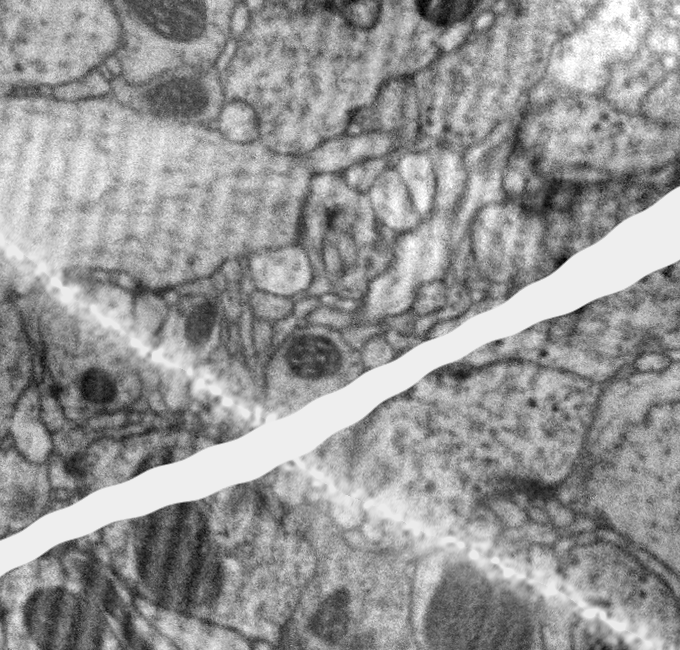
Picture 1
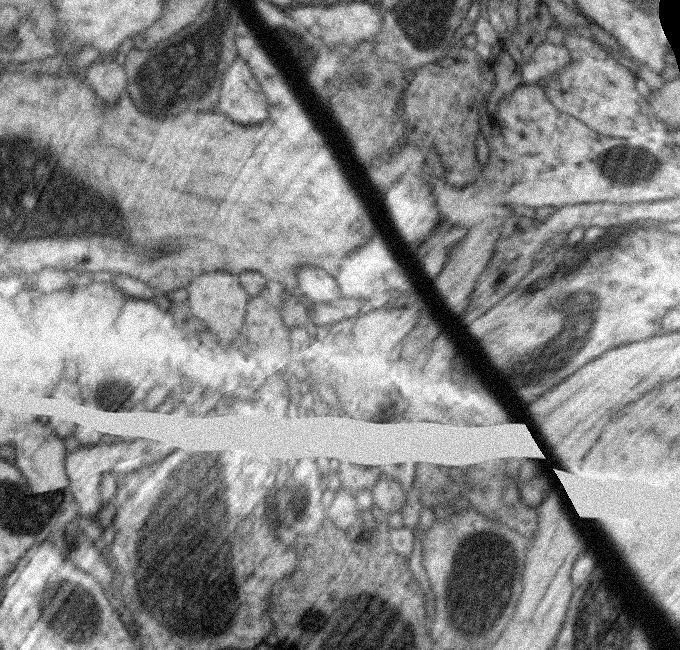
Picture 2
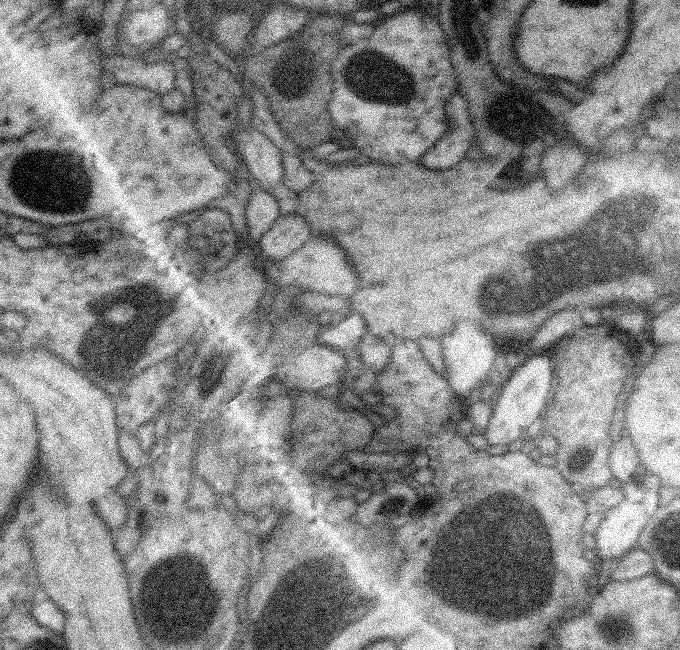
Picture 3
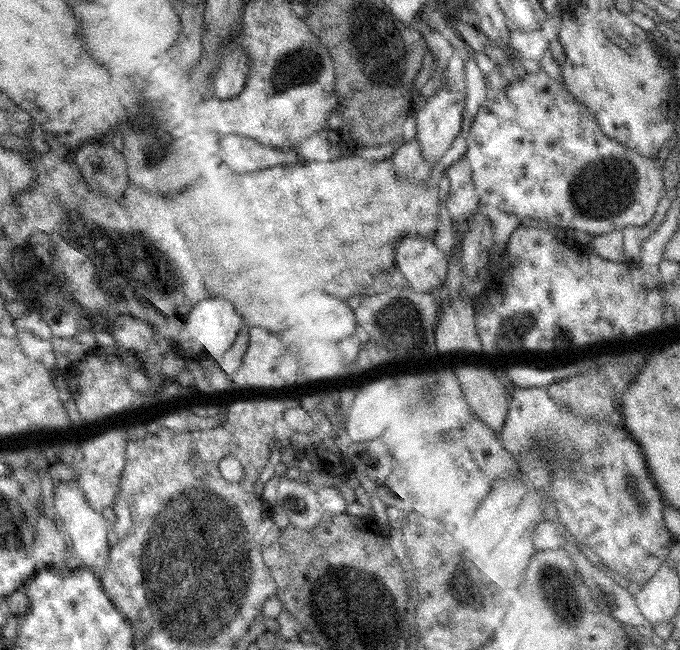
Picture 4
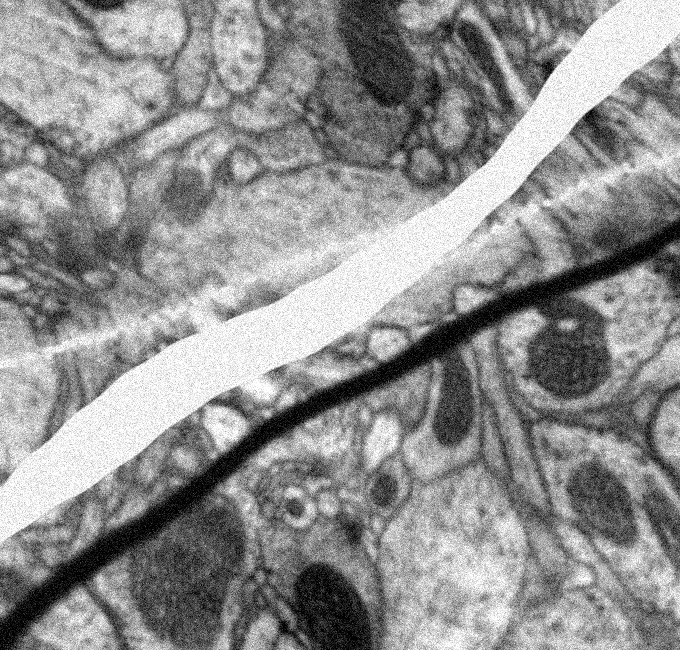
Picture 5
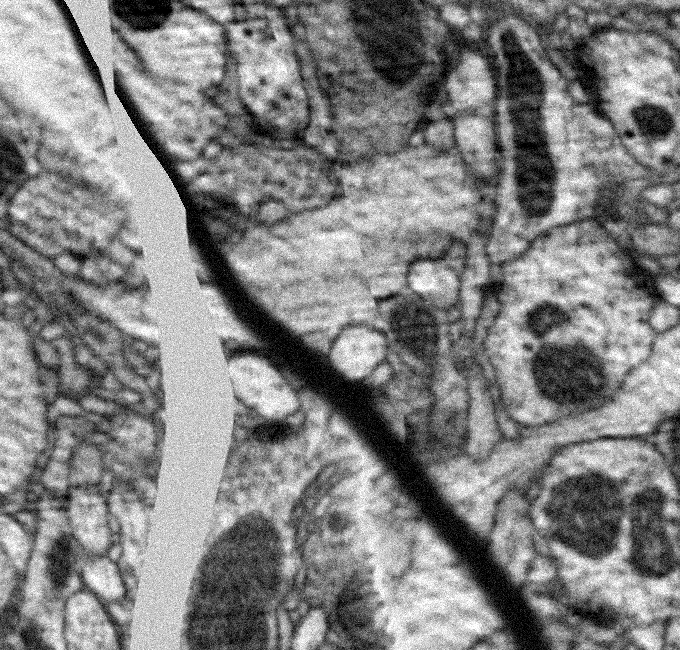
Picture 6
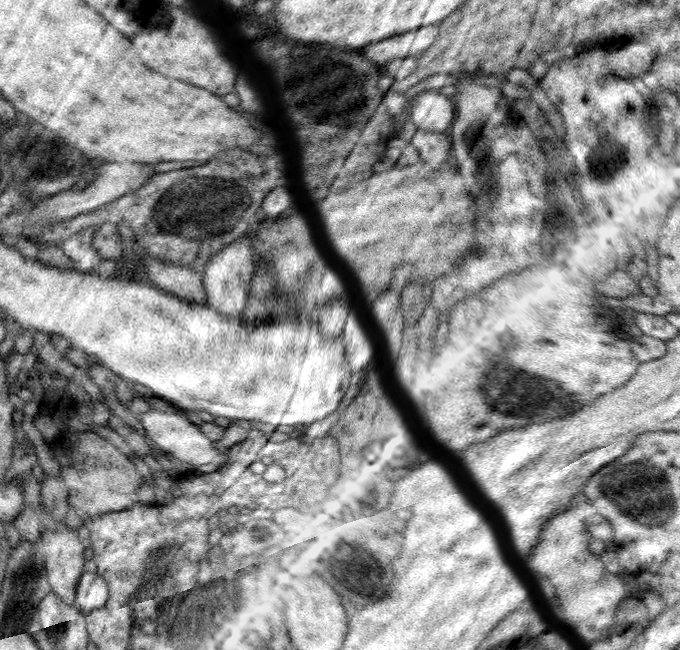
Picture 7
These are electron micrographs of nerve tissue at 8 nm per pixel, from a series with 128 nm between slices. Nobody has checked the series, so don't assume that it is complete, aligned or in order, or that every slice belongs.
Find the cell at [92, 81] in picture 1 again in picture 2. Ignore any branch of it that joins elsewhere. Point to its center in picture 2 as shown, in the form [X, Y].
[106, 80]

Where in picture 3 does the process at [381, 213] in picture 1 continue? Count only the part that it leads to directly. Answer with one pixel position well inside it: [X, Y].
[289, 233]

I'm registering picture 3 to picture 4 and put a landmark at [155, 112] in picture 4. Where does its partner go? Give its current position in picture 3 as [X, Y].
[541, 107]

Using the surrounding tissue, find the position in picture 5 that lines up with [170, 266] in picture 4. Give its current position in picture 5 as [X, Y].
[167, 254]

